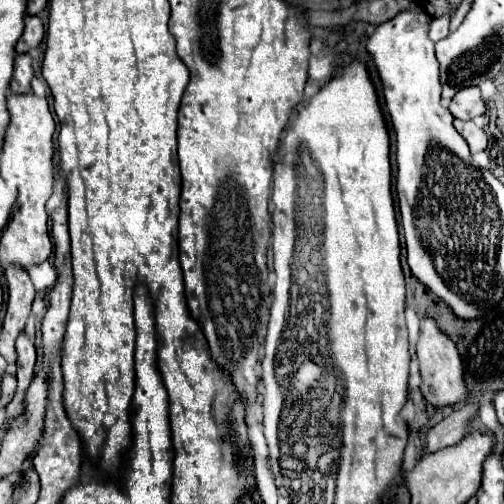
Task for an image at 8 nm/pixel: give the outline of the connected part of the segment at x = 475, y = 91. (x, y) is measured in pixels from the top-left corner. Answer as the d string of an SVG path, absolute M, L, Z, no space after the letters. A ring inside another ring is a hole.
M477 86L463 88L455 94L455 98L449 104L449 110L459 120L473 120L481 114L485 114L485 102L481 100L481 92Z

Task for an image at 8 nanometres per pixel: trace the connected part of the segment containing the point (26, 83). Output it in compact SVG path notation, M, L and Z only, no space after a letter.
M19 54L15 58L15 70L11 78L11 92L21 94L21 92L31 92L31 78L33 78L33 66L31 66L31 56L29 54Z

